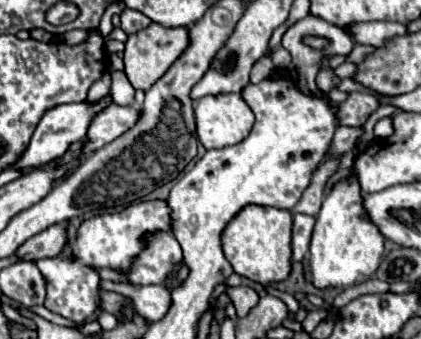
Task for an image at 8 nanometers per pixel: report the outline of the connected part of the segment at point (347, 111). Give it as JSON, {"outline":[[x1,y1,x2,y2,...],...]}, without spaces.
{"outline":[[350,92,344,102,332,102,340,110,340,126,360,128,372,112,380,106,380,100,368,92]]}

